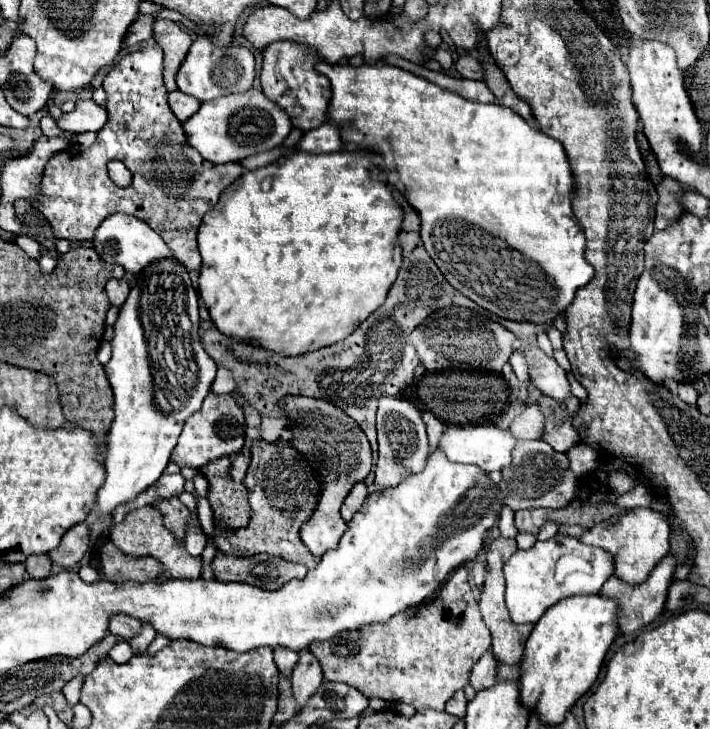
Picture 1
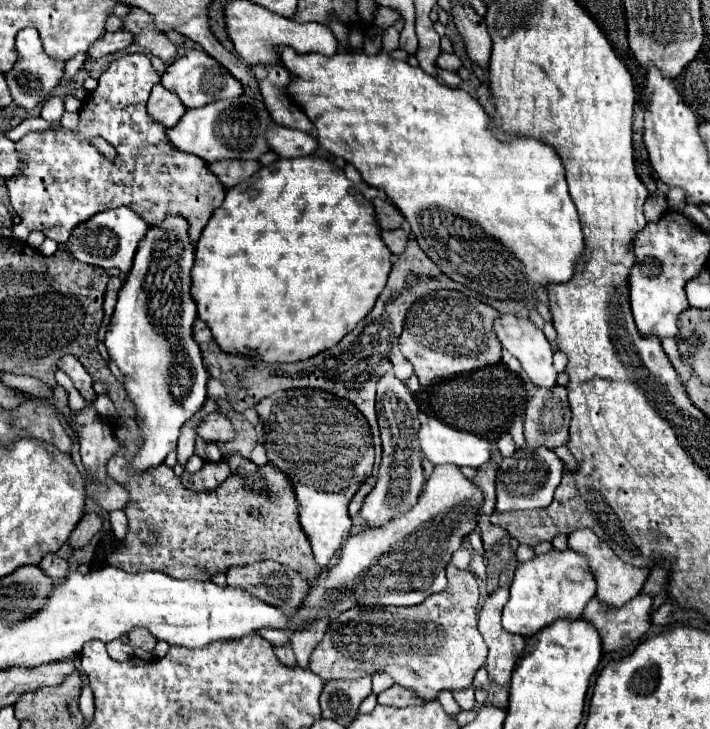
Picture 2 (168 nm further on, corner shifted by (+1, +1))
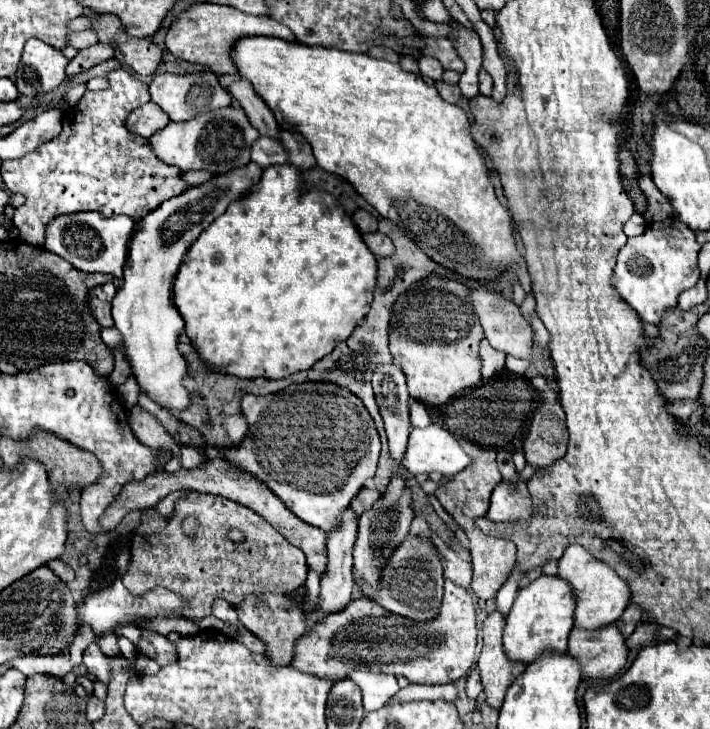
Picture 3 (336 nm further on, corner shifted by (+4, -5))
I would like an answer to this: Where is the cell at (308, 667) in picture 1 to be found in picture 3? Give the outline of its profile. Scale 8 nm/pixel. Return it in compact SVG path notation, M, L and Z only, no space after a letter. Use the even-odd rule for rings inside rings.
M347 508L341 516L339 516L339 526L331 530L329 540L327 540L327 550L329 550L329 568L321 578L321 594L319 594L319 608L313 612L309 626L315 624L317 620L321 620L323 614L331 614L337 610L343 610L349 600L351 600L351 590L353 590L353 544L355 544L355 536L357 536L357 514Z

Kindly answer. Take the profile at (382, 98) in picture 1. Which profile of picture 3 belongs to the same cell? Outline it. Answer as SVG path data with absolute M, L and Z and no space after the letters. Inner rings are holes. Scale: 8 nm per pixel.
M243 36L239 38L233 48L231 48L231 58L233 64L237 66L241 78L245 78L247 82L251 82L253 90L257 92L257 96L269 106L269 110L275 114L279 124L287 124L289 128L297 130L313 148L313 154L317 158L317 164L329 172L329 174L337 174L341 178L345 178L347 182L353 184L353 188L387 220L397 222L399 226L403 226L405 234L429 256L433 258L437 264L445 266L451 272L457 272L463 278L473 278L479 282L491 282L493 278L501 276L501 272L505 272L509 266L515 264L517 256L521 254L521 246L517 242L517 236L513 232L513 220L509 216L509 210L503 208L495 196L495 188L491 184L491 178L487 174L487 166L485 166L485 158L481 156L481 152L477 150L477 144L473 142L471 134L469 134L469 120L467 114L463 112L463 108L445 102L435 86L429 86L423 82L423 78L419 74L411 74L405 72L399 64L393 64L389 60L377 60L371 58L367 54L357 54L357 52L343 52L339 48L325 48L325 46L305 46L299 42L287 42L283 38L275 38L275 36Z

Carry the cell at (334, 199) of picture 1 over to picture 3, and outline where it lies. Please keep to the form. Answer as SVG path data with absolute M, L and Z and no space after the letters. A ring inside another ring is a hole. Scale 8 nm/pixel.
M275 164L265 168L261 182L243 198L239 198L237 202L231 202L227 212L209 224L209 228L195 240L195 244L189 248L189 252L181 260L181 268L177 270L177 276L175 276L173 300L181 318L185 320L185 334L189 336L191 346L195 348L195 352L207 366L213 366L215 372L225 372L237 378L261 376L269 380L279 380L301 370L309 370L317 360L331 354L331 350L339 342L343 342L369 312L369 302L373 298L373 288L377 282L375 256L361 240L361 234L357 232L351 218L345 214L343 206L337 202L335 196L327 192L319 192L319 190L301 192L299 182L301 182L301 176L289 164Z

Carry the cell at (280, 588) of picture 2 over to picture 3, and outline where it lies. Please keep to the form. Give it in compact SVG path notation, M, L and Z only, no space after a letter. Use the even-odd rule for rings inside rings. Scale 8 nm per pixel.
M269 592L267 598L269 598L269 602L263 602L263 598L247 598L243 602L243 606L237 608L237 614L239 614L239 622L247 630L251 630L259 640L265 642L265 646L267 646L265 656L271 660L271 664L275 668L281 668L291 662L293 646L295 646L297 638L301 634L305 634L305 630L307 630L307 618L305 618L305 612L297 606L297 602L291 600L289 596Z

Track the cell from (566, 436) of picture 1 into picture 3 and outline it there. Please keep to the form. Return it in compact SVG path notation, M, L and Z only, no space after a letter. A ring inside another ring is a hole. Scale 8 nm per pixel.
M535 376L531 384L543 392L545 400L532 416L529 434L524 439L523 453L526 461L535 468L545 468L567 452L567 426L565 412L555 394L545 390L545 380Z

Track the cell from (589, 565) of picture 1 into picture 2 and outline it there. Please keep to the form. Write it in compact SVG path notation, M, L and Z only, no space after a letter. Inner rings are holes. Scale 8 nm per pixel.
M552 548L546 554L520 562L510 584L510 600L502 612L502 626L512 634L532 636L558 618L578 618L596 594L596 578L588 568L588 558L574 550Z

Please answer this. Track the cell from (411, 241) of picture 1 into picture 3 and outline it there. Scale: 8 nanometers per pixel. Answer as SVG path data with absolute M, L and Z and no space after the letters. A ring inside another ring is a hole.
M373 232L373 234L363 234L361 238L363 238L363 242L367 244L367 248L369 248L377 258L393 254L393 242L391 242L385 234Z

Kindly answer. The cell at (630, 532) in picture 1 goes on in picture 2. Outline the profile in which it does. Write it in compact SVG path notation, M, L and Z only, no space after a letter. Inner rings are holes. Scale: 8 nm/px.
M582 528L582 530L576 530L568 536L568 548L572 550L578 550L580 554L586 554L588 556L588 562L590 562L590 568L592 568L592 574L596 576L596 584L598 584L598 590L596 590L596 596L600 596L600 600L604 600L604 604L626 604L628 600L632 600L632 596L638 596L648 574L650 574L650 568L638 568L638 566L632 566L632 564L626 564L622 562L614 552L612 548L600 540L592 530L588 528Z

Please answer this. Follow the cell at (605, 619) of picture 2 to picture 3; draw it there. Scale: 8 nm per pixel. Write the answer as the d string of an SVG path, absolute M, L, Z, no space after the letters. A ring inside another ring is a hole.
M615 624L599 630L573 628L567 652L577 658L583 680L613 678L627 662L625 638Z

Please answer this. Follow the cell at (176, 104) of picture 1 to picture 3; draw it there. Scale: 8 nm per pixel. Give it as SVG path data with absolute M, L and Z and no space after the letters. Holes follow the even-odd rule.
M151 102L133 110L127 120L125 120L125 126L127 130L131 130L133 134L139 134L143 138L149 138L153 136L157 130L165 128L169 122L169 118L165 118L165 114L161 114L161 108L159 106L153 106Z

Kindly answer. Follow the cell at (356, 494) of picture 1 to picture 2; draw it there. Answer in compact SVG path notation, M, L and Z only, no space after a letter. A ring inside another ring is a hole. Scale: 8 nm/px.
M364 482L364 484L358 488L358 492L352 496L352 500L350 500L350 508L348 508L348 510L350 510L350 518L354 518L354 516L358 514L358 510L362 508L362 502L364 502L364 498L366 498L366 494L368 494L370 490L372 490L372 486Z

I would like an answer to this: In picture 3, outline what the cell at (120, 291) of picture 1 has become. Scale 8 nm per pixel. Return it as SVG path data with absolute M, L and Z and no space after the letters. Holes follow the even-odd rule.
M107 282L103 286L97 286L97 288L89 290L89 308L93 310L95 320L103 328L111 328L113 326L111 302L113 302L115 294L117 294L117 288L113 286L113 282Z

